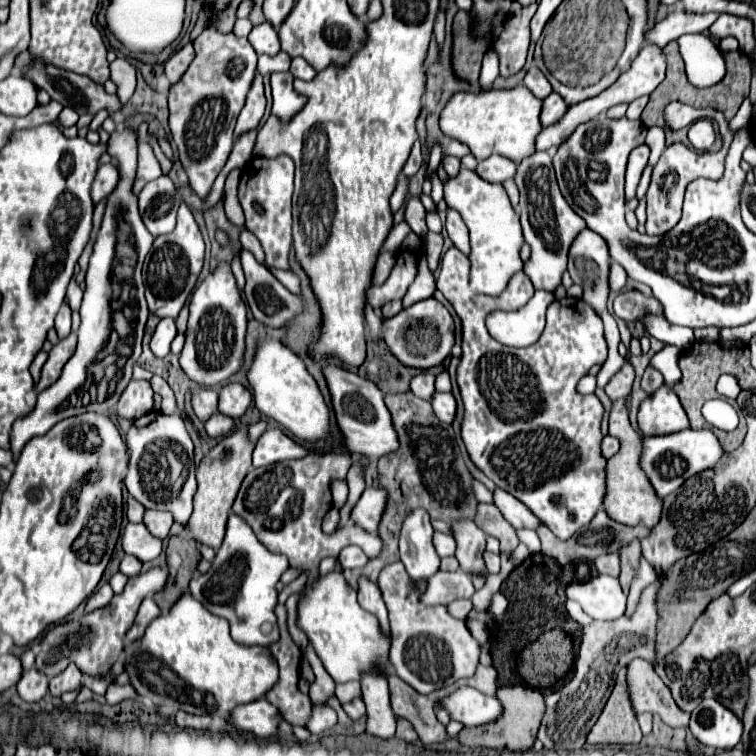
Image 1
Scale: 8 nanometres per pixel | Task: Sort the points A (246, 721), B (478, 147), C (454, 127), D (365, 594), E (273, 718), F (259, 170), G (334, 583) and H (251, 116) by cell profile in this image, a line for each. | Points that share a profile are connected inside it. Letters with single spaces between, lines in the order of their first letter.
A E
B C
D
F
G
H

